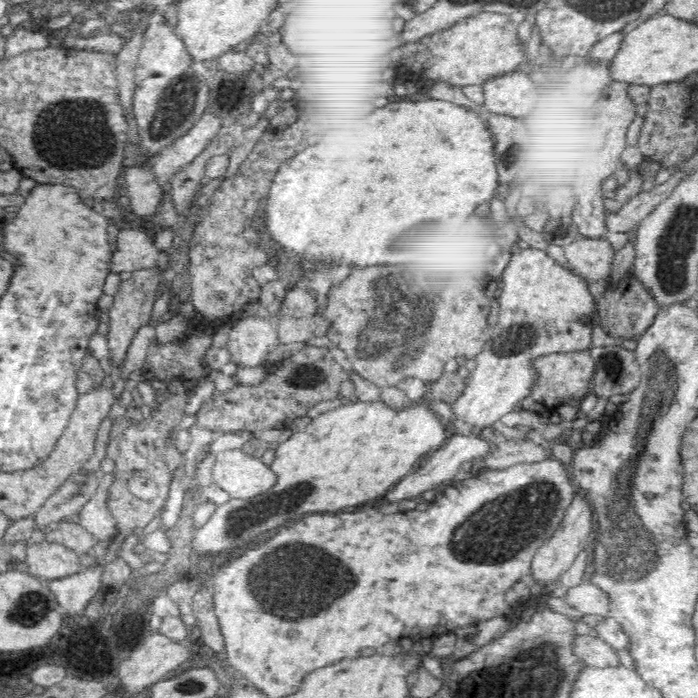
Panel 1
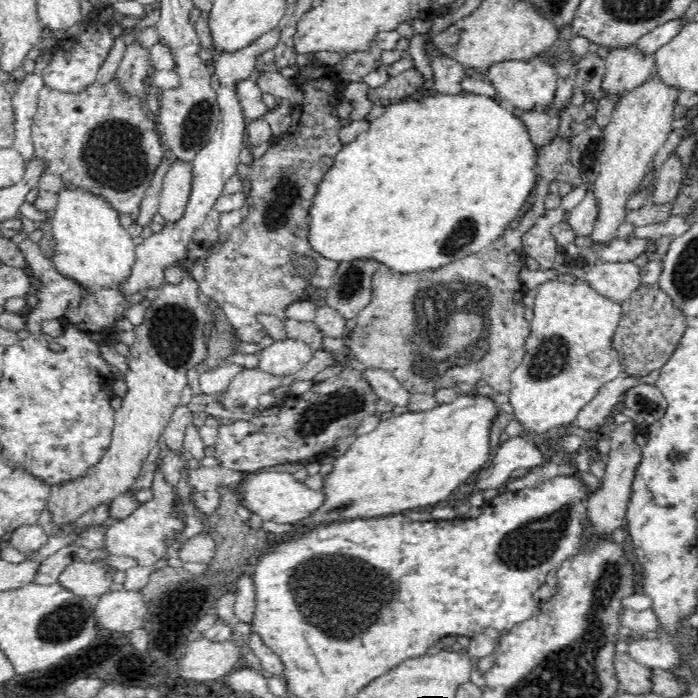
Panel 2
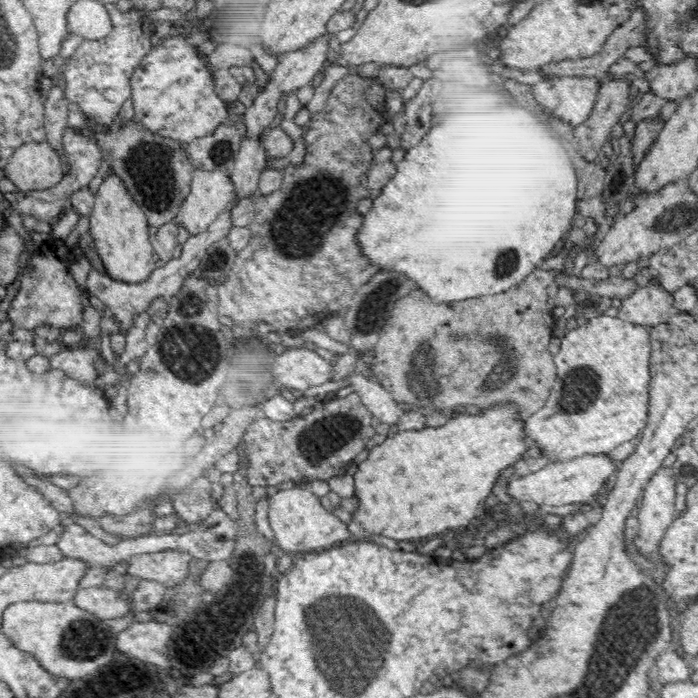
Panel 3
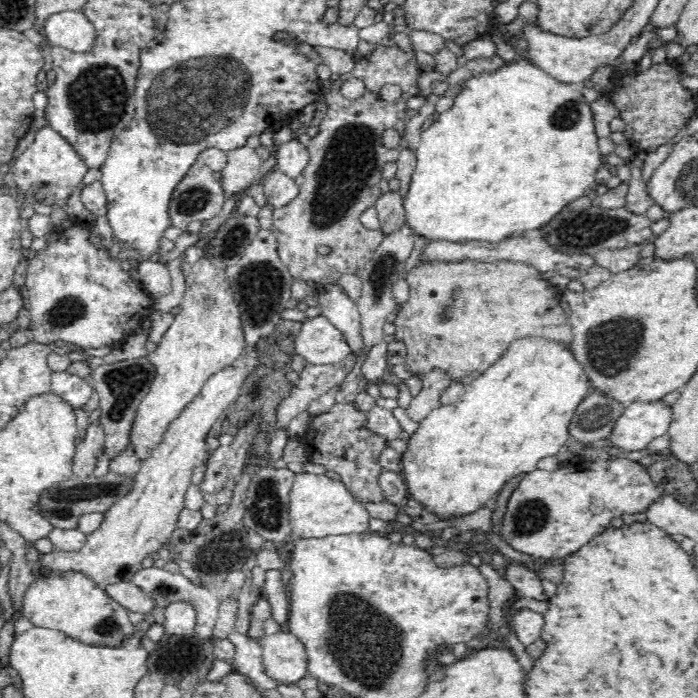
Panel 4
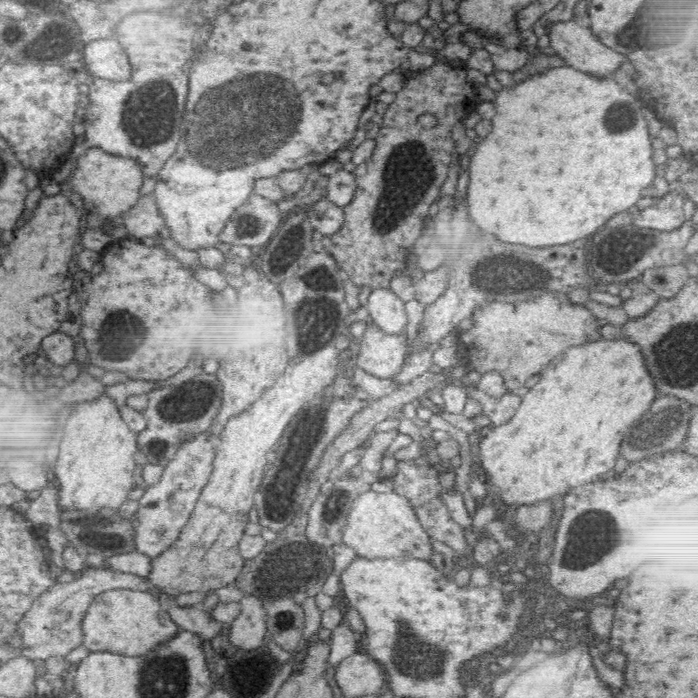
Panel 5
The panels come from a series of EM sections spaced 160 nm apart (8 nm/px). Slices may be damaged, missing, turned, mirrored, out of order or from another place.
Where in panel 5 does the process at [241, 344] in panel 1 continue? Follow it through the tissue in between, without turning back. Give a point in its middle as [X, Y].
[381, 356]

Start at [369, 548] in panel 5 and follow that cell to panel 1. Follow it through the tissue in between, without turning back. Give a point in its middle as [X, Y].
[243, 477]

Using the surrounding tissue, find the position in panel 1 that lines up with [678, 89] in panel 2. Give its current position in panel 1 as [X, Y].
[663, 80]

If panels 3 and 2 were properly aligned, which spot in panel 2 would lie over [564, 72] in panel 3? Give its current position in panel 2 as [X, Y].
[537, 49]

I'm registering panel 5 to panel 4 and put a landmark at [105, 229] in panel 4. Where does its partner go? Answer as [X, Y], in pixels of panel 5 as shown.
[145, 250]

